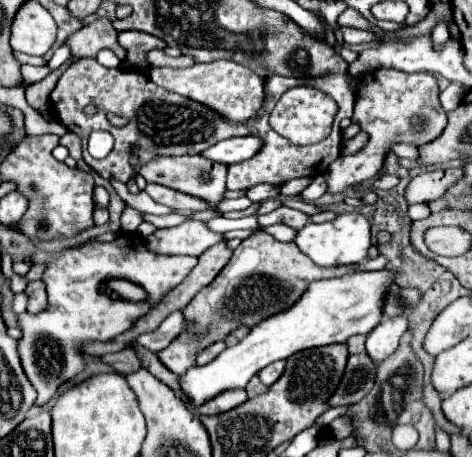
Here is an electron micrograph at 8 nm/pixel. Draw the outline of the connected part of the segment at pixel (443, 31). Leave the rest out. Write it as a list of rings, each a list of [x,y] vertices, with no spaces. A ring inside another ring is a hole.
[[[439,22],[435,28],[433,28],[433,34],[431,34],[431,38],[433,38],[433,42],[435,42],[435,48],[437,50],[441,50],[443,48],[443,44],[445,42],[449,42],[449,28],[443,24],[443,22]]]

